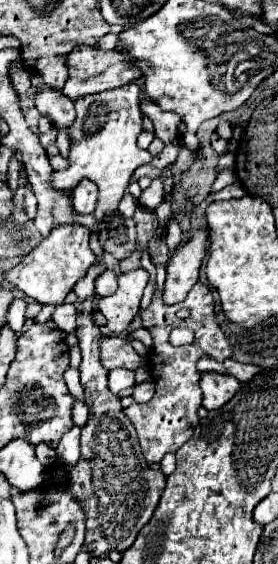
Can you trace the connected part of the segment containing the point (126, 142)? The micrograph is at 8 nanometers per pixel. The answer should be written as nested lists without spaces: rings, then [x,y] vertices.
[[[126,84],[100,94],[90,94],[76,102],[76,120],[72,128],[68,128],[70,136],[68,168],[54,172],[50,182],[58,192],[70,196],[72,190],[80,184],[80,180],[84,178],[92,180],[100,190],[96,224],[100,224],[110,212],[118,208],[120,198],[124,196],[134,170],[152,162],[152,154],[136,146],[136,138],[142,132],[142,112],[138,102],[140,86],[136,84]]]

